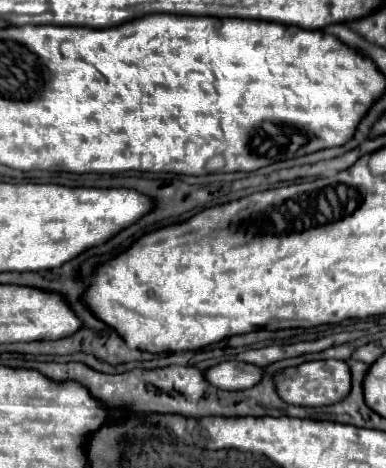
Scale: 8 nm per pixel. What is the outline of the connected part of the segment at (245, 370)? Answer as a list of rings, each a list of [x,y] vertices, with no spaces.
[[[225,361],[207,369],[205,375],[209,375],[217,387],[225,387],[225,391],[237,391],[255,387],[263,379],[263,369],[241,361]]]

